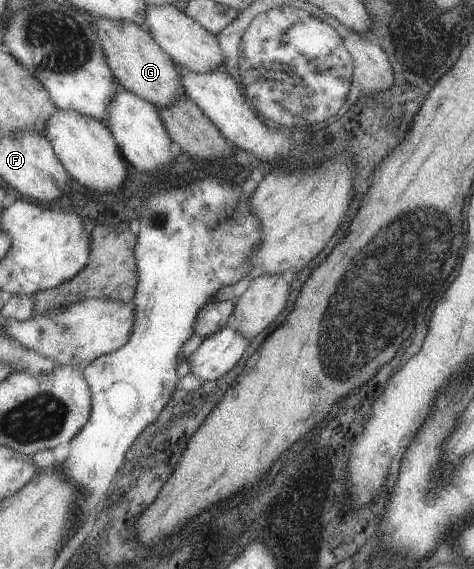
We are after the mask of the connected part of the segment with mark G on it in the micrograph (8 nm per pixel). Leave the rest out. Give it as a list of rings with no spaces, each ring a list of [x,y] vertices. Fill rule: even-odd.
[[[93,17],[95,18],[94,31],[116,82],[135,96],[155,105],[157,109],[171,105],[183,92],[179,67],[160,48],[147,29],[127,21]]]

